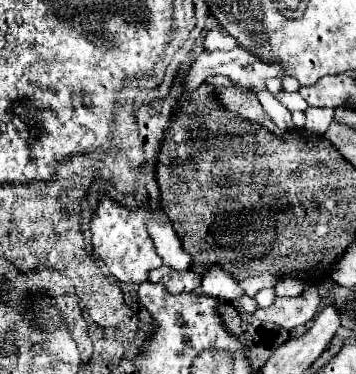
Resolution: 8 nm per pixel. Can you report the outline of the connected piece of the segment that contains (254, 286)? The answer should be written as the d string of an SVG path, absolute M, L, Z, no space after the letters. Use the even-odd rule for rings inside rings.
M263 274L263 276L255 276L255 278L245 278L245 280L241 282L241 286L243 286L245 294L253 298L259 290L269 288L269 286L275 286L277 282L279 282L277 276L273 276L273 274Z

